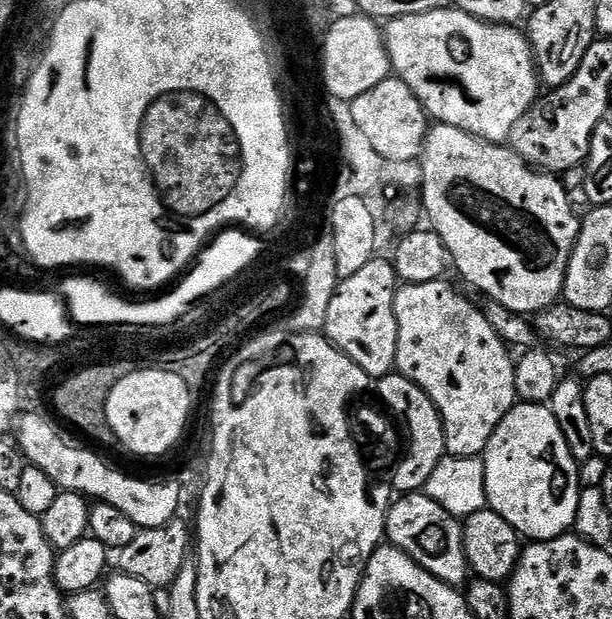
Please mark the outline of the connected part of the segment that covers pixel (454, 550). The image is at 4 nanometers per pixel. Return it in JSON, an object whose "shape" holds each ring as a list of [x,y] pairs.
{"shape":[[[424,491],[398,496],[390,504],[389,514],[385,517],[388,544],[403,551],[416,565],[435,575],[435,579],[454,587],[464,586],[471,573],[461,538],[462,528],[462,522],[456,516],[448,513]]]}

